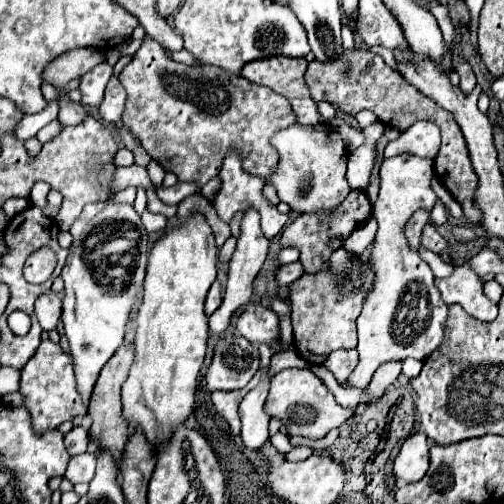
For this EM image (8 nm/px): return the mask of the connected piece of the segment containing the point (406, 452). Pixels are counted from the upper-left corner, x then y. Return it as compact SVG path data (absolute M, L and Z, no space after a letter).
M423 431L413 433L401 445L401 453L395 457L393 473L401 483L421 481L429 469L429 441Z

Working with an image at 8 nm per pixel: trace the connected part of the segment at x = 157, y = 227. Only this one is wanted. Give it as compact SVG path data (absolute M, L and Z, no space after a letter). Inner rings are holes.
M149 209L143 211L141 219L143 219L143 225L145 225L145 229L147 229L149 233L151 233L151 231L161 231L161 229L165 229L165 225L167 225L167 219L165 219L163 215L155 215L155 213L151 213Z

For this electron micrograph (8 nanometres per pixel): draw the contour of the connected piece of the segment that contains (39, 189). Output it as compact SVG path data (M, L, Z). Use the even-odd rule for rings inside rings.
M37 181L35 185L33 185L33 189L31 189L31 203L33 205L37 205L37 207L45 207L47 205L47 193L49 193L49 185L47 183L43 183L43 181Z

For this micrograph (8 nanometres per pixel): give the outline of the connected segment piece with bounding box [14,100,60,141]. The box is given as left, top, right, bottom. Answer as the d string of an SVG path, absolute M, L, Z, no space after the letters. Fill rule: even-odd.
M58 100L50 101L47 107L35 114L27 114L20 123L16 126L14 134L18 136L19 140L26 141L31 137L35 137L37 133L49 124L58 116L60 103Z

